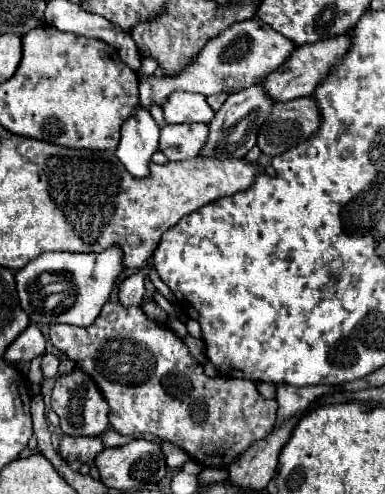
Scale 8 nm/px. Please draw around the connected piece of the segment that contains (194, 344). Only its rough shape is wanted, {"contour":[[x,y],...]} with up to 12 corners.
{"contour":[[184,336],[182,342],[198,362],[206,362],[204,342],[194,336]]}

